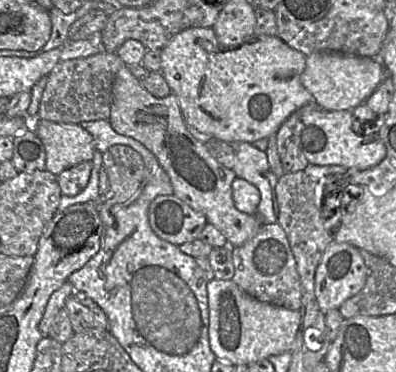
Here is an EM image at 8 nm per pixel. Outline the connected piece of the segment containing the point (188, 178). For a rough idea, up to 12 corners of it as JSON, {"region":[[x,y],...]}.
{"region":[[128,66],[108,121],[142,143],[173,194],[233,247],[261,228],[232,198],[233,169],[196,139],[171,92],[156,98]]}

